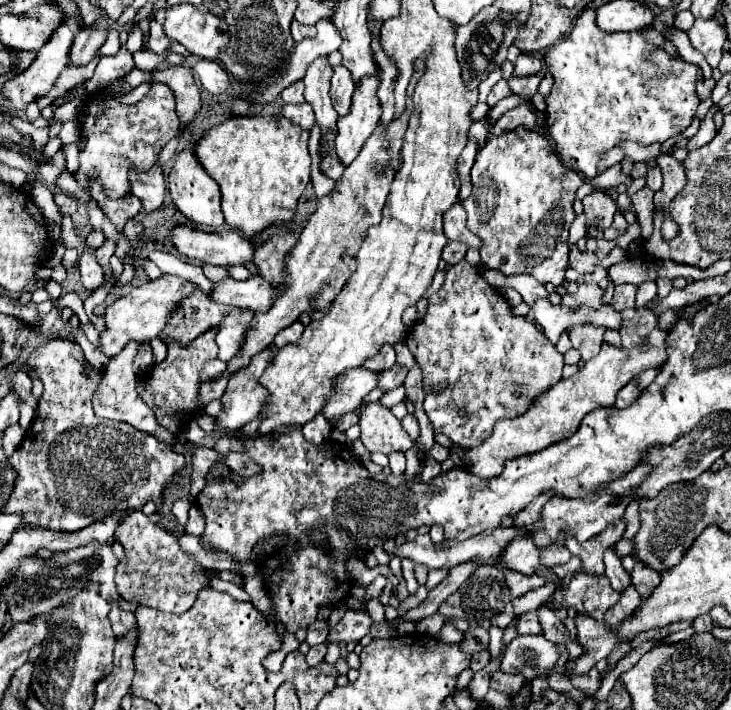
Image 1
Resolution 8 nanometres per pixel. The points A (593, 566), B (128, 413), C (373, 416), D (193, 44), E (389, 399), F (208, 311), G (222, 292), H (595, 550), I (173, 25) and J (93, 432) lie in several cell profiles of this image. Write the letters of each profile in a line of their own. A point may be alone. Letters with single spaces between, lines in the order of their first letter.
A H
B
C
D I
E
F
G
J

